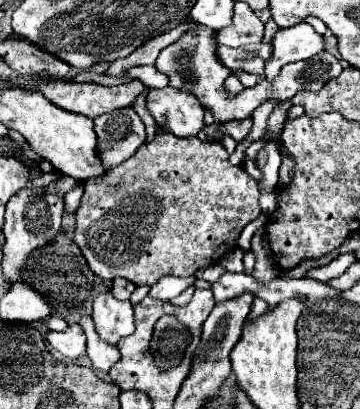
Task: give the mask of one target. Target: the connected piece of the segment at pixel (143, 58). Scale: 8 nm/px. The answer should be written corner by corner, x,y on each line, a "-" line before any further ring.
180,24
178,28
174,28
174,30
166,32
166,34
160,34
158,38
150,38
150,42
144,42
138,50
134,50
134,54
128,54
126,58
120,58
118,62
112,62
112,64
108,66
108,70
106,70
106,74
110,74
110,76
120,76
124,70
128,70
128,68
132,68
132,66
154,64
156,58
158,58
158,52
160,52
164,46
176,42
176,40
184,34
186,28
188,28
186,24

